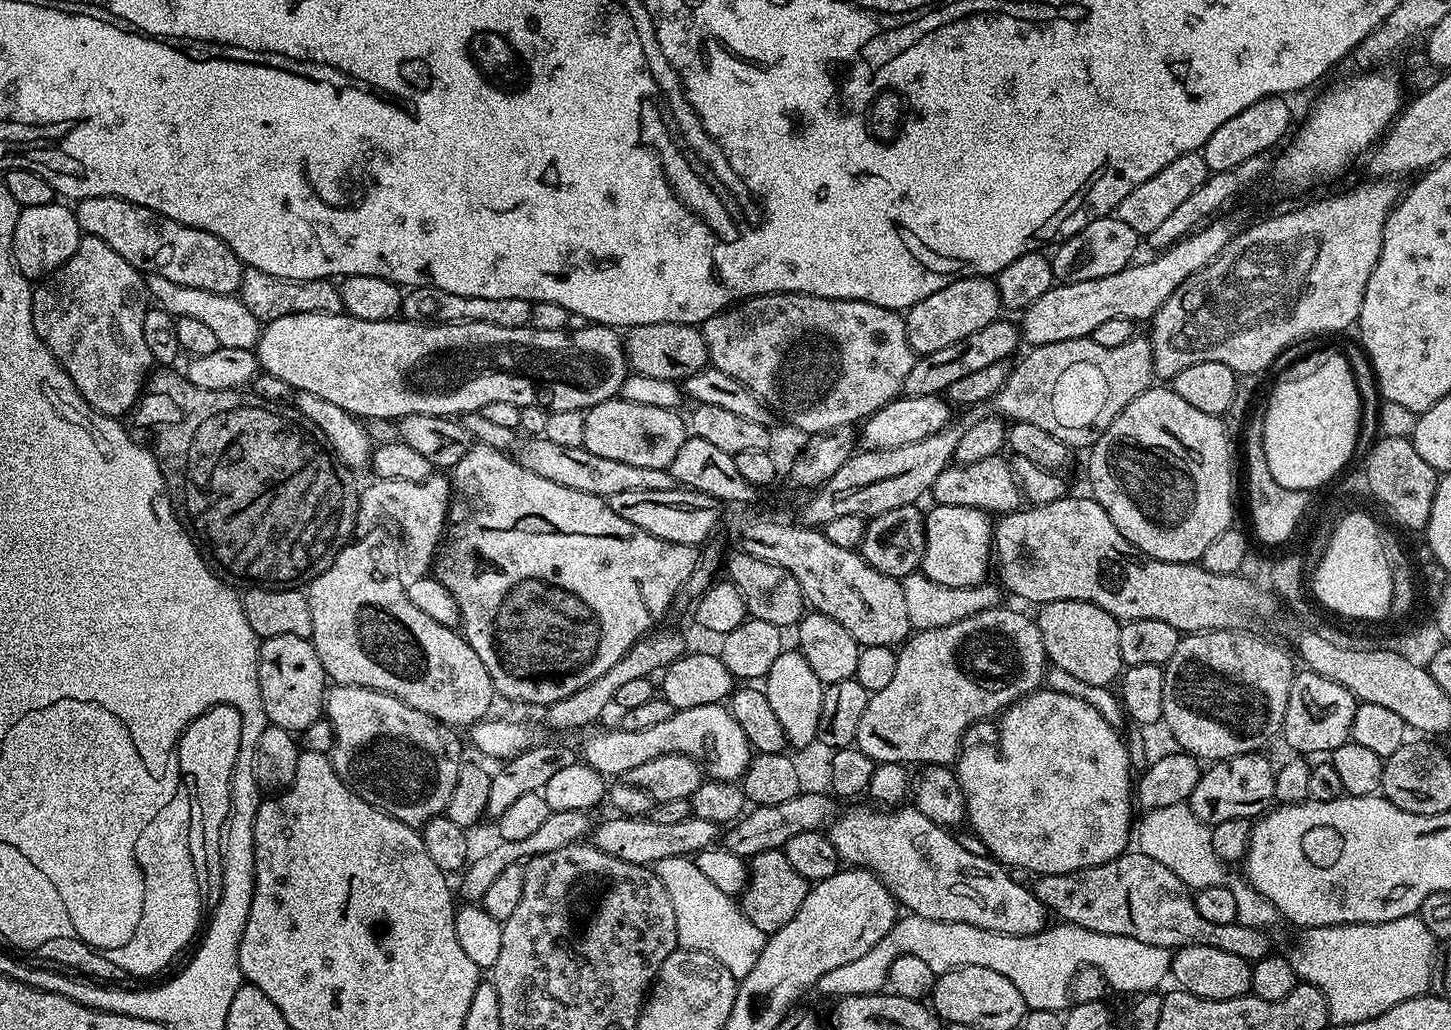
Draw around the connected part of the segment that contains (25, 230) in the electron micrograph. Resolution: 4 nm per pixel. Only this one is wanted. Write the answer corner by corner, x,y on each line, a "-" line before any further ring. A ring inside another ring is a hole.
53,202
46,206
21,208
18,222
14,226
12,260
16,264
17,273
25,276
28,281
36,282
56,272
78,250
82,233
75,211
67,206
64,202

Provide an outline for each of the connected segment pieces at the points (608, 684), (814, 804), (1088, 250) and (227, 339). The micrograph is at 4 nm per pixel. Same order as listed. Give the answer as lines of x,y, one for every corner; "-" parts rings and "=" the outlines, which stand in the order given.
654,632
639,640
618,660
606,673
596,678
588,686
584,686
569,698
559,699
558,702
547,705
546,722
554,730
576,730
594,723
606,710
613,705
619,687
631,679
651,677
653,673
659,673
667,668
680,656
685,655
688,646
685,640
676,632
=
804,790
800,795
787,802
778,802
775,806
757,804
751,810
745,811
744,815
723,833
723,847
745,858
757,856
766,850
779,852
786,846
786,842
790,842
790,838
798,834
827,829
838,812
835,803
837,804
837,801
831,795
823,796
820,792
=
1103,216
1078,230
1078,234
1063,241
1055,249
1056,253
1051,253
1053,277
1065,284
1073,284
1086,282
1090,278
1106,278
1106,274
1118,274
1133,263
1135,256
1132,255
1139,244
1142,244
1140,233
1130,230
1130,226
1126,226
1126,222
1122,222
1119,216
=
149,275
146,280
148,295
162,310
174,317
198,318
205,326
210,326
214,334
218,334
218,342
222,348
255,349
260,341
261,321
246,310
239,295
214,294
210,290
198,290
194,286
178,286
178,282
170,282
170,278

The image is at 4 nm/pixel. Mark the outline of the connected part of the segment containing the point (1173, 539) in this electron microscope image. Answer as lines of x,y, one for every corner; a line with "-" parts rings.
1153,386
1147,388
1142,394
1138,394
1138,398
1134,398
1134,402
1130,402
1130,406
1126,406
1126,410
1122,410
1122,414
1118,414
1118,418
1114,418
1114,422
1110,422
1110,426
1100,435
1098,442
1092,445
1087,453
1087,456
1089,455
1088,480
1092,483
1090,495
1093,500
1097,500
1103,506
1106,514
1110,514
1110,522
1114,522
1114,526
1118,526
1118,534
1122,534
1122,538
1126,538
1126,542
1130,542
1138,551
1145,552
1147,556
1152,556
1156,560
1165,560
1171,564
1191,564
1200,561
1202,554
1206,554
1206,546
1210,546
1210,542
1214,542
1214,538
1218,538
1218,534
1233,527
1232,446
1234,444
1229,439
1221,417
1202,414
1202,410
1197,410
1194,406
1190,406
1190,402
1178,398
1178,394
1172,391
1171,387
1160,387
1164,388

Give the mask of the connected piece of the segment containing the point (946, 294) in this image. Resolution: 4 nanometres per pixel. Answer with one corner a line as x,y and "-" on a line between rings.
986,276
962,278
950,282
950,286
942,286
942,290
934,290
934,294
922,298
922,302
907,309
904,316
906,338
917,357
934,354
934,350
942,350
942,346
954,346
954,342
966,338
966,334
982,330
982,326
998,319
1001,312
995,279

